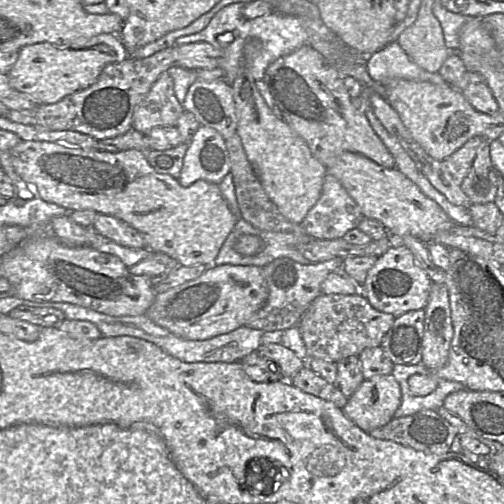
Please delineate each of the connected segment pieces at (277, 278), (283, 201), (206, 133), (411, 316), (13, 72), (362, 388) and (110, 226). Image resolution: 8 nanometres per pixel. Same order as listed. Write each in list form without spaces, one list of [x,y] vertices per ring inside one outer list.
[[[279,258],[262,267],[268,287],[268,298],[263,307],[245,326],[262,331],[286,330],[298,326],[310,304],[321,293],[321,285],[331,272],[342,266],[341,258],[319,263],[301,264],[290,258]]]
[[[253,39],[247,42],[243,67],[231,85],[237,112],[237,135],[270,200],[287,220],[300,224],[321,195],[327,168],[312,155],[303,138],[270,110],[259,93],[251,65],[261,50],[261,41]]]
[[[201,125],[188,143],[178,182],[183,187],[197,180],[218,185],[229,171],[225,139],[214,129]]]
[[[424,309],[412,310],[395,318],[380,348],[394,364],[415,365],[422,360]]]
[[[107,33],[71,44],[30,44],[19,50],[19,56],[8,73],[8,79],[12,88],[25,94],[36,105],[54,104],[91,86],[106,65],[121,62],[129,56],[120,38]]]
[[[390,375],[365,379],[342,408],[344,414],[365,432],[389,423],[401,403],[401,388]]]
[[[98,213],[93,229],[101,236],[128,248],[145,248],[145,239],[142,233],[126,222]]]

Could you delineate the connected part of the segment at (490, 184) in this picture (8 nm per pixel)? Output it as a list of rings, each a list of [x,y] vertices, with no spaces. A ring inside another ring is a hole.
[[[489,141],[479,146],[473,164],[460,187],[470,204],[494,203],[497,195],[498,171],[490,158]]]

